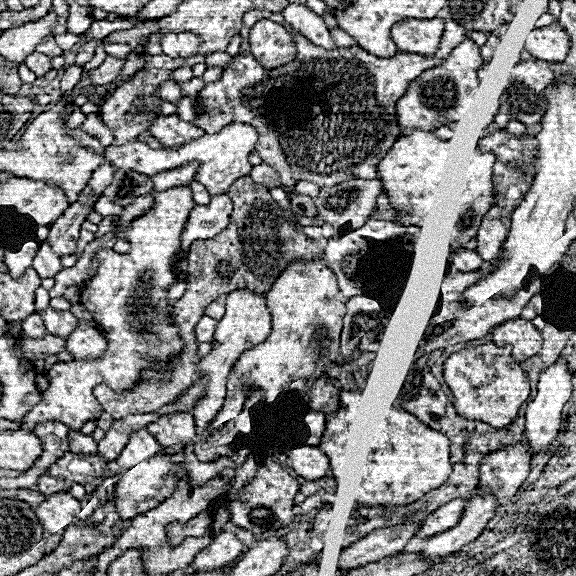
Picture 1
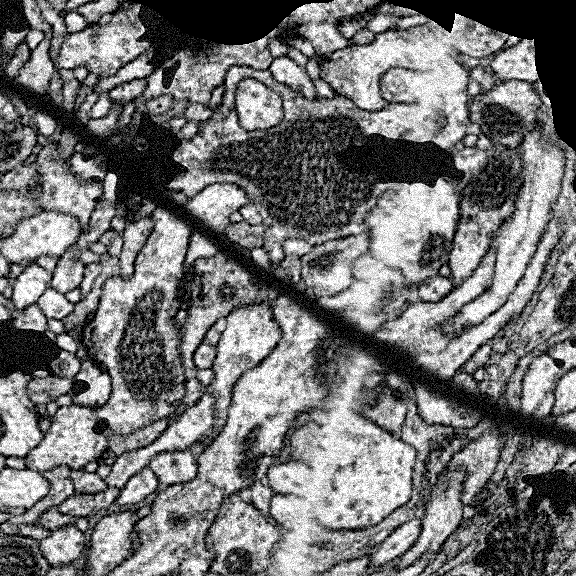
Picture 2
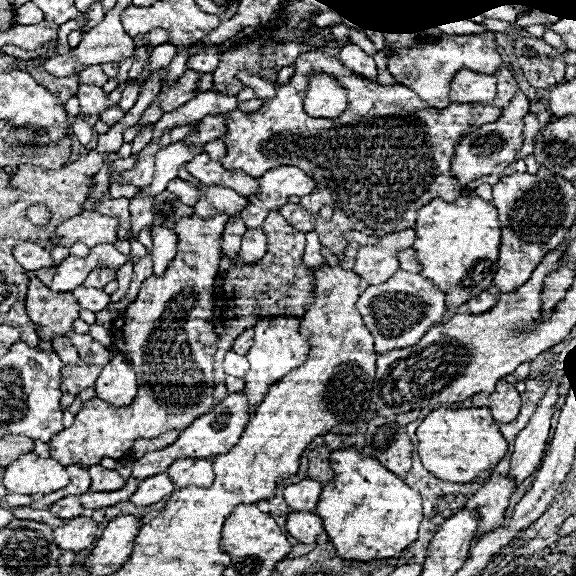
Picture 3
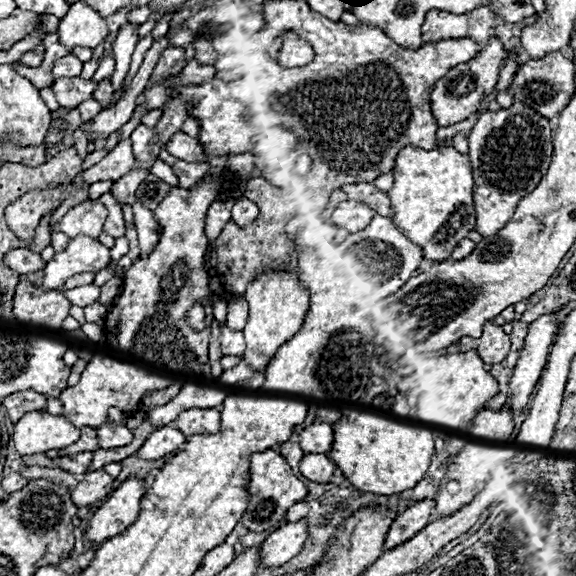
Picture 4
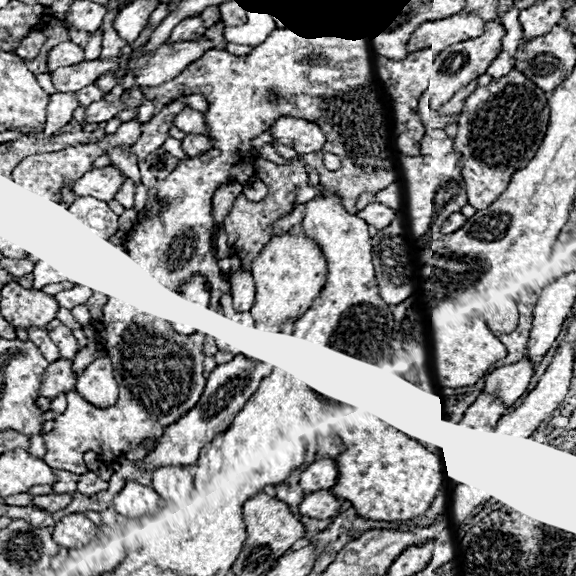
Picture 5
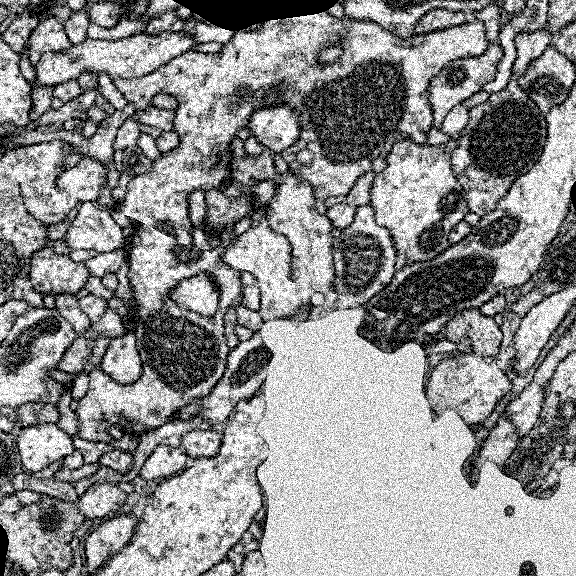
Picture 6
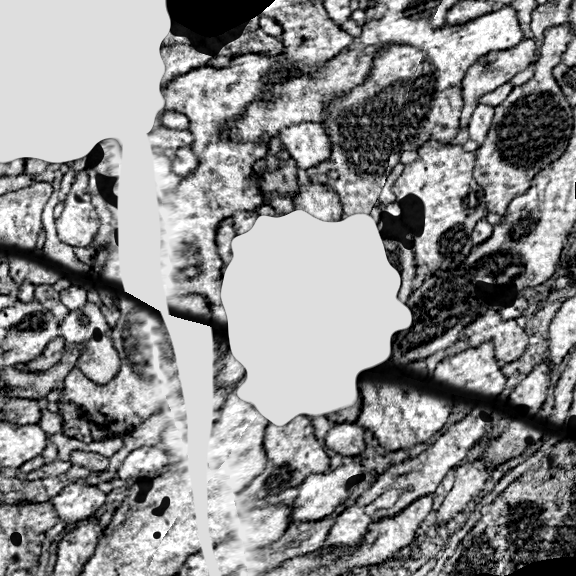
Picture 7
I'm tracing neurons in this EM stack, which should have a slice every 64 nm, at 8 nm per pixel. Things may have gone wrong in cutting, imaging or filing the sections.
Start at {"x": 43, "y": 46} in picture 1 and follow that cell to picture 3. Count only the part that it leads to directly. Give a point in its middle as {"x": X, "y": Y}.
{"x": 93, "y": 75}

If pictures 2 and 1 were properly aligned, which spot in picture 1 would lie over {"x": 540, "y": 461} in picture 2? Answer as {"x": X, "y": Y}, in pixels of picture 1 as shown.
{"x": 574, "y": 459}

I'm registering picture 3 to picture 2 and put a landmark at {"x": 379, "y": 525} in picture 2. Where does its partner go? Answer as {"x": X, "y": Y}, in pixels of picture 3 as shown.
{"x": 386, "y": 561}

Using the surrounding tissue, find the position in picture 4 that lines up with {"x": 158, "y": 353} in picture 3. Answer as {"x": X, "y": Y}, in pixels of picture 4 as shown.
{"x": 150, "y": 343}

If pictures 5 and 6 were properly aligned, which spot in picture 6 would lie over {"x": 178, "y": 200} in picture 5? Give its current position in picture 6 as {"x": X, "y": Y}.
{"x": 155, "y": 199}

